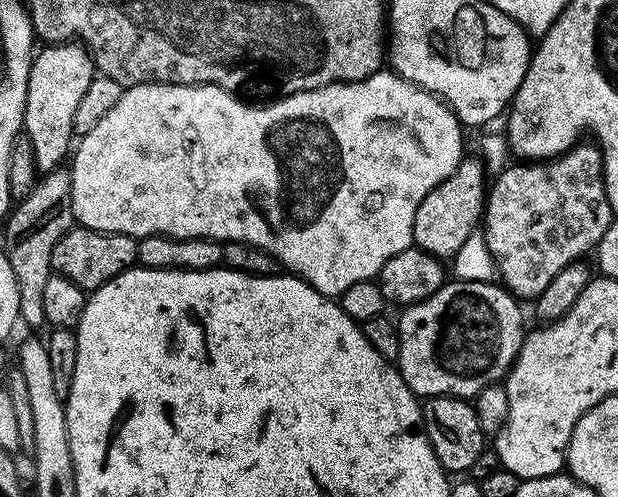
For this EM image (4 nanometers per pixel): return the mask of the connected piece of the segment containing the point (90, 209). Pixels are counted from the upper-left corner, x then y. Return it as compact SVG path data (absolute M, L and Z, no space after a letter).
M382 70L362 80L344 80L342 84L328 84L315 90L296 92L272 102L257 103L237 99L241 98L214 84L128 85L122 91L114 109L103 114L103 119L76 141L75 151L71 156L71 202L74 221L80 227L96 232L114 232L134 238L207 238L259 246L264 252L271 253L292 275L300 276L324 296L340 298L348 288L355 286L355 282L373 280L392 256L414 247L413 227L419 202L423 202L423 198L427 198L427 194L431 194L435 186L444 182L463 159L463 125L452 108L440 96L435 96L425 88L403 79L392 70Z

